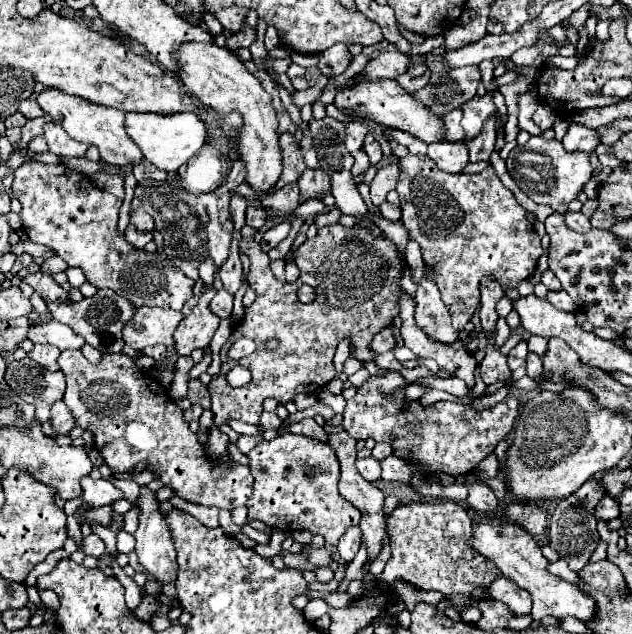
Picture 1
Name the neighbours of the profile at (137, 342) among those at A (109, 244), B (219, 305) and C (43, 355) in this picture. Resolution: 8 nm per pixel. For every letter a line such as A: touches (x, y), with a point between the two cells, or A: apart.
A: touches (160, 306)
B: apart
C: apart

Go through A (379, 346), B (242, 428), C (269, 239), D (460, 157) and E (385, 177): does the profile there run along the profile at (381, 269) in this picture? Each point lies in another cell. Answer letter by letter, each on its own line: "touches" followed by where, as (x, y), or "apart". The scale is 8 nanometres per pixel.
A: touches (374, 336)
B: touches (241, 421)
C: touches (262, 249)
D: apart
E: apart

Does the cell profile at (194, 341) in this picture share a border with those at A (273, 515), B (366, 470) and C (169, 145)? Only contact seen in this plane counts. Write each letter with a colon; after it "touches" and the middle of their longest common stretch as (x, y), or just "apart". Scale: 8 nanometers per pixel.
A: apart
B: apart
C: apart

